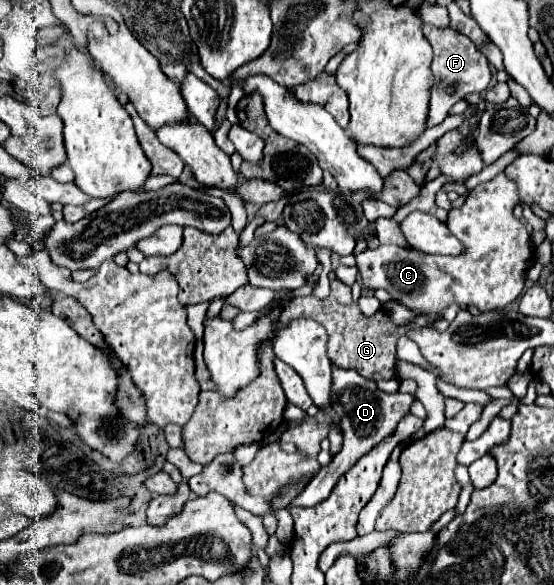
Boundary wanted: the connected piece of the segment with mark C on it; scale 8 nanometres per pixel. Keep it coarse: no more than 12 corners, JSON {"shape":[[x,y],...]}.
{"shape":[[504,173],[448,229],[456,257],[380,245],[356,255],[364,287],[430,321],[456,303],[504,309],[532,249]]}

